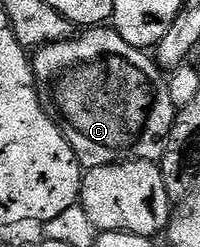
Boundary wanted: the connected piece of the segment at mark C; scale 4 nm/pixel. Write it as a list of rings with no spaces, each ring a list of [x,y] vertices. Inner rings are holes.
[[[90,27],[71,37],[69,41],[42,46],[41,49],[33,54],[32,64],[34,66],[34,79],[38,87],[38,95],[42,99],[42,104],[48,107],[54,120],[57,121],[62,129],[62,134],[68,139],[72,151],[76,151],[78,162],[82,164],[83,170],[104,167],[105,165],[115,165],[118,161],[161,162],[166,150],[166,144],[168,143],[168,135],[174,126],[176,106],[172,103],[172,91],[170,90],[167,74],[147,50],[137,49],[128,43],[124,43],[122,36],[113,27]]]

